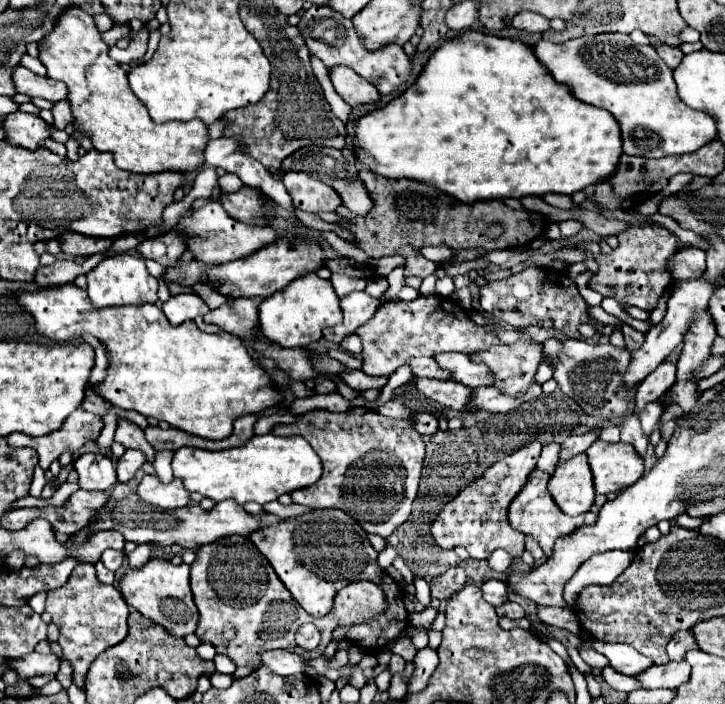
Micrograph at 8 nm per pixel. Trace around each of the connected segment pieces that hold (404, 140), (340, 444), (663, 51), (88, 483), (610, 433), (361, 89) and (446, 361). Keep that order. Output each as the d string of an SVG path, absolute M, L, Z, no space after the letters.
M465 31L459 37L453 37L445 41L425 63L423 71L411 83L397 99L393 99L387 107L361 113L357 123L355 123L355 137L353 137L353 155L357 161L365 163L373 173L387 177L387 179L411 179L425 183L429 187L437 187L439 191L459 199L461 203L477 203L477 201L489 201L489 199L507 199L515 197L521 199L525 195L537 195L543 197L545 193L561 193L561 195L573 195L577 191L583 191L585 187L599 183L615 173L615 167L619 163L621 155L621 135L619 135L619 125L615 117L595 105L581 103L571 95L571 91L555 81L551 81L551 75L541 67L541 63L535 59L533 51L529 45L521 41L511 41L511 39L501 39L493 35L485 35L481 31Z
M351 407L345 413L317 409L317 411L307 411L305 415L297 415L295 423L273 427L271 433L279 437L299 435L307 439L309 445L317 451L323 465L323 475L319 477L319 483L289 493L293 503L305 505L309 509L333 507L347 511L347 515L351 515L365 531L377 533L381 537L389 537L401 523L407 521L411 513L411 503L417 497L417 487L425 457L425 443L421 441L421 435L413 425L413 419L389 419L365 407Z
M659 45L659 47L657 47L657 53L659 53L659 57L661 57L671 69L675 69L675 67L681 63L681 59L683 59L683 53L681 53L677 47L669 47L669 45Z
M85 453L73 463L79 473L79 487L89 491L107 491L117 483L115 465L101 453Z
M608 424L608 428L603 428L600 432L599 439L609 443L617 443L620 441L620 430L615 424Z
M337 65L331 67L329 77L333 81L335 91L345 99L345 103L349 103L351 107L355 105L363 105L363 103L375 103L379 99L377 89L363 77L359 77L353 69Z
M439 353L435 355L435 361L443 371L449 371L451 379L457 383L463 383L467 387L491 385L491 379L487 379L487 367L483 367L483 363L471 363L463 353Z

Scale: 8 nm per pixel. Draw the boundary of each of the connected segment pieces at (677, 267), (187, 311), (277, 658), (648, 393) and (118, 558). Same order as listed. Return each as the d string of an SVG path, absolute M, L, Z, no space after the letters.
M681 247L667 261L669 273L675 281L679 279L697 279L705 267L705 251L695 247Z
M193 293L173 295L167 303L163 303L163 313L171 325L181 325L183 321L205 315L207 311L209 307L205 305L205 301Z
M267 651L263 653L263 665L267 665L273 673L289 677L291 673L303 673L307 667L307 661L291 651Z
M661 363L653 373L649 373L639 385L637 385L637 393L635 393L635 415L639 415L647 403L657 401L667 387L671 387L671 383L675 381L675 371L677 367L673 363Z
M109 549L109 551L103 551L101 555L101 563L109 569L109 571L117 571L123 563L123 551L115 551L115 549Z

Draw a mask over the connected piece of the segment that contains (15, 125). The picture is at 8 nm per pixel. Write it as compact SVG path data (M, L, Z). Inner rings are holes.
M11 113L7 119L3 119L7 141L13 145L21 145L29 151L37 151L41 147L41 141L51 137L51 125L47 125L41 117L29 115L29 113Z

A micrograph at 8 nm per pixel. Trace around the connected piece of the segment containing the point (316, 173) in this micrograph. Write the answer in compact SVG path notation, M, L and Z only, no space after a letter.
M303 147L303 149L299 149L299 151L295 151L295 153L291 153L287 159L283 159L283 165L281 165L281 171L303 171L303 173L307 173L307 175L311 175L313 179L319 179L319 181L323 181L323 183L329 183L337 193L339 193L339 197L343 199L343 203L351 209L351 211L355 211L357 215L365 215L371 207L373 207L373 203L371 203L371 199L369 199L369 195L367 195L367 189L363 187L363 183L359 181L359 169L357 169L357 165L355 163L351 163L351 161L347 161L343 155L341 155L341 151L339 149L327 149L327 147Z

